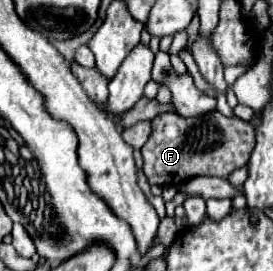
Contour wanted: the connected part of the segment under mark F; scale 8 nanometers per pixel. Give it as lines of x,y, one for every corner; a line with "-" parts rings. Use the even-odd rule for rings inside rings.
217,109
197,117
181,117
177,113
161,113
151,121
153,133
143,153
143,173
149,185
181,185
187,179
199,175
223,177
227,179
235,169
249,161
249,151
253,151
253,125
239,117
225,117
-
199,123
199,139
197,139

